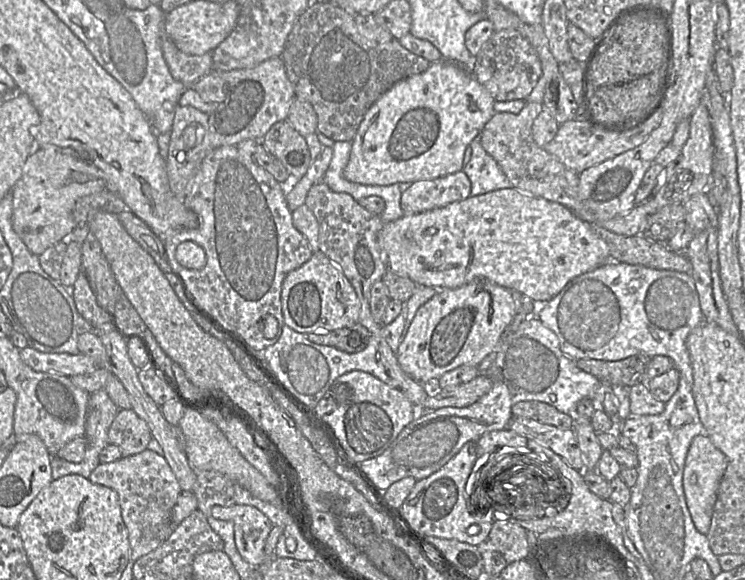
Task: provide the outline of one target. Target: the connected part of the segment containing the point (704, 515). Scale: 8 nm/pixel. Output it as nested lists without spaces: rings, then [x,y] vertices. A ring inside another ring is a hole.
[[[706,433],[693,438],[685,459],[683,490],[692,521],[704,535],[709,532],[719,484],[728,464],[727,457],[713,445]]]

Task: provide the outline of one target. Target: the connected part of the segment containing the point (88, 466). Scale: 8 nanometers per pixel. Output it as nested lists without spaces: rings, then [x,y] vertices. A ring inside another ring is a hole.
[[[104,389],[90,394],[86,420],[86,451],[79,463],[68,462],[58,455],[51,456],[52,479],[78,474],[88,478],[100,464],[99,455],[109,444],[108,430],[120,408]]]

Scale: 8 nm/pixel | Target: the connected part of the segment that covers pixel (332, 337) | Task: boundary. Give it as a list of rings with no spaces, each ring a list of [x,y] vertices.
[[[360,323],[332,331],[311,332],[307,338],[316,344],[333,346],[347,353],[360,352],[369,343],[371,333]]]

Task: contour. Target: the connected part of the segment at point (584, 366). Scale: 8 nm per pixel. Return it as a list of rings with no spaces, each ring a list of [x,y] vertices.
[[[636,354],[617,361],[597,359],[576,360],[576,366],[596,377],[604,386],[628,386],[646,383],[646,371],[651,361],[650,356]]]

